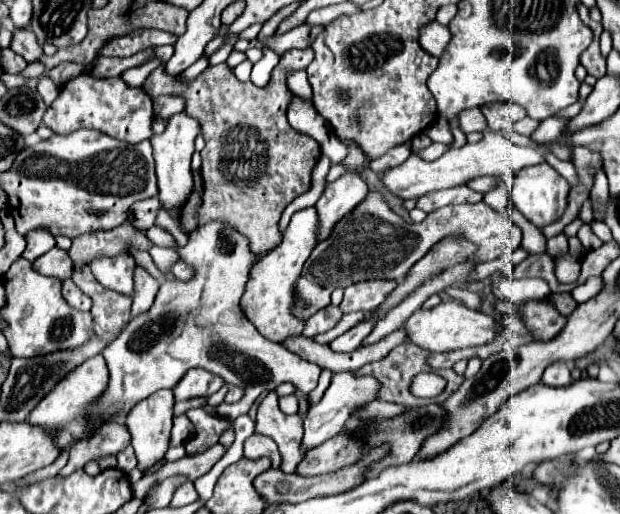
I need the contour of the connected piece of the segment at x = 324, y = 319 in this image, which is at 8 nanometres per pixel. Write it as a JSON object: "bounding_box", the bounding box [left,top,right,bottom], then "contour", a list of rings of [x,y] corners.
{"bounding_box":[302,304,342,338],"contour":[[[330,304],[330,306],[322,308],[318,314],[314,314],[314,316],[306,322],[302,336],[314,338],[314,336],[318,336],[318,334],[322,334],[322,332],[328,332],[330,328],[334,328],[334,326],[338,324],[340,318],[342,318],[342,310],[340,310],[338,306],[332,306],[332,304]]]}

